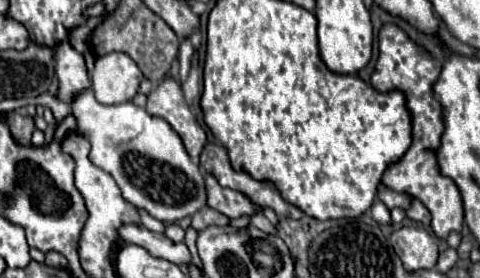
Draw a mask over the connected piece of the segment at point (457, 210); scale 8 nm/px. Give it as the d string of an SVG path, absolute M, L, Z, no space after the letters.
M386 24L380 30L380 58L376 62L376 70L372 74L372 88L376 92L402 92L406 98L406 106L412 120L412 144L406 150L406 154L392 162L382 180L386 178L386 186L394 192L404 192L420 198L424 206L432 214L432 230L438 238L446 238L452 230L458 232L464 222L464 210L462 210L462 198L456 188L456 184L450 178L444 178L438 172L436 156L432 150L440 144L440 134L444 130L442 126L442 108L436 102L432 94L432 84L436 82L440 74L442 64L434 58L430 58L426 52L422 52L416 44L410 42L410 38L396 26Z

